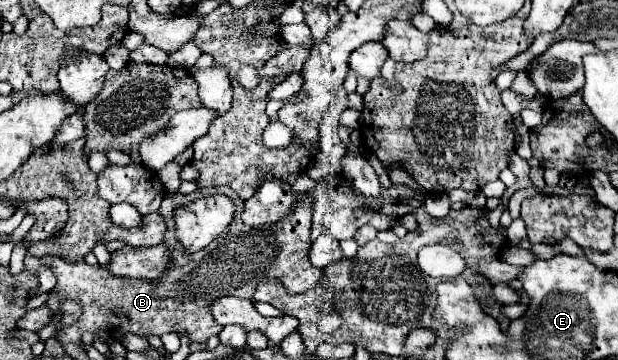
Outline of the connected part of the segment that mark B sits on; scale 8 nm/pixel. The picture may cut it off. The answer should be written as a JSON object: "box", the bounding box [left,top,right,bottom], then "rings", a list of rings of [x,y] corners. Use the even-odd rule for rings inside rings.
{"box":[25,187,323,343],"rings":[[[206,187],[197,190],[197,193],[181,195],[173,193],[164,197],[158,210],[163,215],[167,231],[164,244],[173,249],[169,271],[165,273],[165,279],[159,283],[145,281],[145,279],[129,279],[129,277],[115,277],[109,271],[103,271],[99,267],[91,267],[85,261],[65,261],[57,255],[47,255],[45,259],[27,255],[25,257],[25,269],[29,273],[37,273],[43,263],[49,263],[57,275],[57,287],[53,289],[53,295],[45,303],[55,311],[56,316],[45,329],[41,329],[37,335],[41,339],[49,339],[55,335],[59,325],[59,307],[63,299],[75,299],[81,303],[81,319],[73,323],[71,327],[65,327],[59,331],[57,339],[67,343],[81,343],[83,331],[101,331],[101,339],[117,339],[117,333],[137,333],[137,335],[157,335],[169,331],[187,331],[191,341],[205,343],[211,335],[217,335],[221,331],[221,325],[215,323],[215,319],[209,315],[209,303],[217,299],[217,295],[235,295],[235,297],[247,297],[251,299],[255,287],[263,279],[279,279],[287,291],[291,293],[305,293],[309,289],[315,289],[319,283],[319,277],[323,277],[323,271],[313,267],[307,259],[307,253],[311,249],[309,241],[309,207],[301,207],[301,203],[295,203],[293,219],[285,219],[285,223],[273,223],[273,227],[247,227],[240,219],[243,212],[244,201],[236,195],[231,199],[236,207],[233,223],[229,225],[229,231],[225,235],[225,245],[219,245],[219,237],[207,245],[205,249],[197,253],[187,254],[175,235],[175,224],[172,219],[174,211],[183,205],[197,201],[205,196],[218,194],[223,191],[229,195],[228,187]]]}

